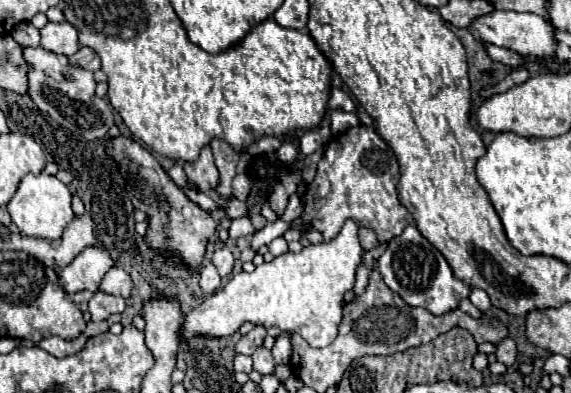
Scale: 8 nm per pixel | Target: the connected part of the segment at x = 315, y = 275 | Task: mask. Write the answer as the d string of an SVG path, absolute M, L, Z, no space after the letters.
M347 220L343 230L331 242L311 244L299 254L287 252L271 262L257 266L253 272L239 272L231 276L223 290L205 298L181 322L177 336L183 342L189 338L221 338L231 336L241 324L253 322L265 328L277 326L283 332L299 332L309 346L329 346L341 324L343 294L355 284L355 270L361 264L363 250L357 238L357 224Z

